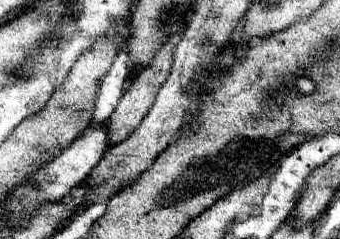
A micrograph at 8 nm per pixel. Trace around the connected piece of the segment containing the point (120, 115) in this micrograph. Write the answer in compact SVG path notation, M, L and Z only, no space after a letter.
M164 44L164 46L156 52L152 64L142 70L142 74L130 84L130 88L128 88L128 90L122 94L122 98L118 100L118 106L116 106L116 110L112 112L110 122L106 124L106 126L108 126L108 146L116 146L116 144L124 142L124 140L140 126L142 118L148 114L150 106L154 104L154 98L156 98L158 90L162 88L162 82L166 82L166 78L170 76L172 54L174 54L172 50L174 50L174 44Z

